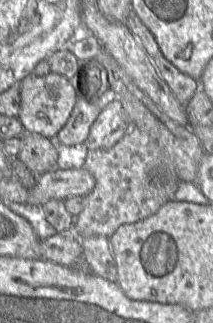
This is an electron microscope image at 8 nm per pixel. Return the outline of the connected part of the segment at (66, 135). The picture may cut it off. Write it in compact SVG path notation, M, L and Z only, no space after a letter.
M85 72L79 79L79 94L73 111L64 127L57 133L55 142L64 146L83 145L101 111L102 104L114 99L116 95L110 88L102 96L90 93Z

